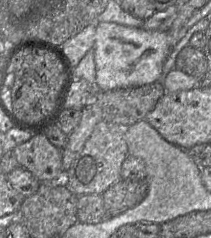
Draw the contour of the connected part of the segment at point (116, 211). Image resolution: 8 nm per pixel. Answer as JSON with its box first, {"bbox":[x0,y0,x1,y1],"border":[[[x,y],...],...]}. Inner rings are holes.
{"bbox":[103,178,149,217],"border":[[[121,178],[103,194],[107,217],[115,217],[139,205],[149,193],[146,178]]]}

